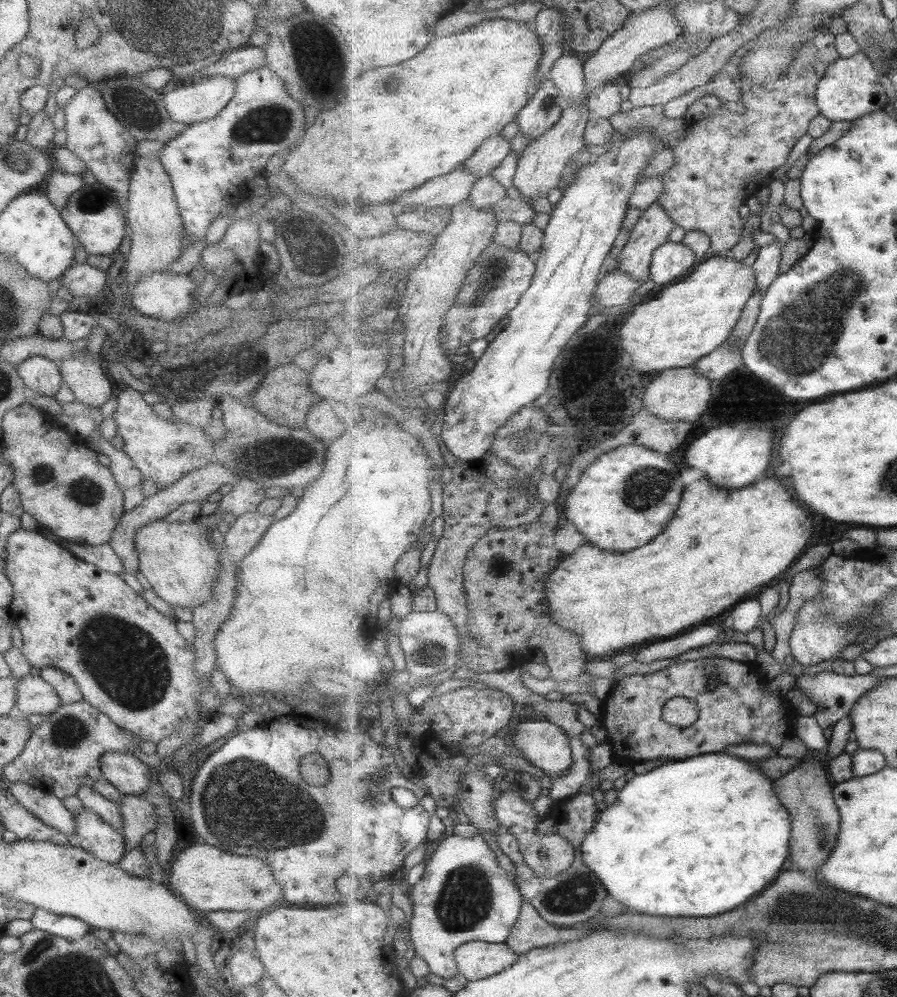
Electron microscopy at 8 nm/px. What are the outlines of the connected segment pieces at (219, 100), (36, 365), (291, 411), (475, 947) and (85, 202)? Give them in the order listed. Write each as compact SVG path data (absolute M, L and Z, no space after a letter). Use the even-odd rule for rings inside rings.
M221 75L169 91L163 95L163 101L172 119L194 124L217 116L232 100L235 88L236 77Z
M44 356L26 358L14 367L26 387L39 395L54 397L63 384L58 363Z
M294 363L271 368L265 375L264 380L259 385L259 388L250 395L252 404L249 406L260 411L262 415L268 417L270 421L281 425L289 426L295 429L304 429L306 416L317 402L320 402L322 397L318 397L310 389L310 372L306 369L298 367Z
M466 942L456 951L461 979L478 981L504 972L520 960L520 954L508 943Z
M100 183L84 185L71 194L64 209L60 211L62 219L70 227L78 241L86 248L88 255L112 255L116 253L122 240L127 235L127 217L124 217L124 206L118 203L116 193Z

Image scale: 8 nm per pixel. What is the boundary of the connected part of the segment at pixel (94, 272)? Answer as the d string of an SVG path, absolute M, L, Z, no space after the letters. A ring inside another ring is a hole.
M86 263L69 267L61 277L61 287L66 287L75 299L84 299L102 293L106 281L106 272Z

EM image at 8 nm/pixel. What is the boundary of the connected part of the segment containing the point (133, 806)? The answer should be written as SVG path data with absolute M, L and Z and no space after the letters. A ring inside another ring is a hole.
M128 795L122 800L122 836L126 843L126 850L140 846L142 838L155 830L158 826L158 813L144 796Z

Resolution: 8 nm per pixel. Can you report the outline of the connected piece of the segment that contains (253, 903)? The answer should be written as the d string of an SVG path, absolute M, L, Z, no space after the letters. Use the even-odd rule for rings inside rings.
M194 844L178 852L171 862L169 883L188 907L200 914L214 910L249 910L267 912L284 902L284 888L274 880L270 866L260 858L246 858L225 852L215 846Z

